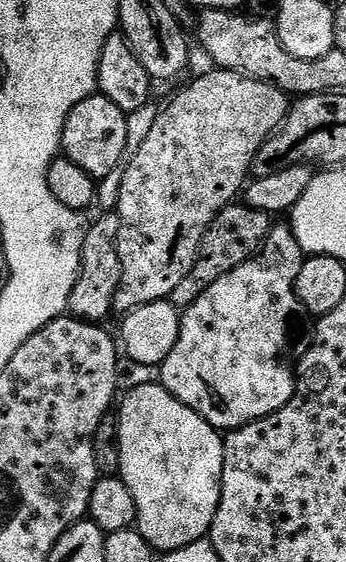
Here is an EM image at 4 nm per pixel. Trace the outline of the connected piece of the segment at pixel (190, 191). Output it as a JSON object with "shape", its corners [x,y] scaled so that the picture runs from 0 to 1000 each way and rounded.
{"shape":[[[607,125],[587,135],[572,135],[491,187],[460,198],[451,210],[451,224],[439,224],[439,238],[428,238],[416,260],[390,278],[373,279],[361,294],[364,308],[353,313],[353,329],[341,335],[341,370],[335,383],[347,388],[347,416],[341,418],[341,450],[347,452],[347,473],[353,475],[353,493],[341,521],[329,532],[329,555],[341,559],[367,559],[396,552],[428,539],[445,539],[454,534],[477,534],[532,502],[532,495],[561,479],[561,468],[572,457],[572,440],[584,436],[584,427],[595,413],[607,407],[607,397],[647,374],[659,365],[679,361],[691,354],[694,343],[708,336],[728,313],[734,283],[746,269],[763,260],[769,247],[792,240],[815,226],[827,206],[838,201],[844,190],[841,173],[812,164],[792,149],[769,149],[757,142],[731,142],[723,135],[697,135],[691,128],[656,128],[650,125]]]}

